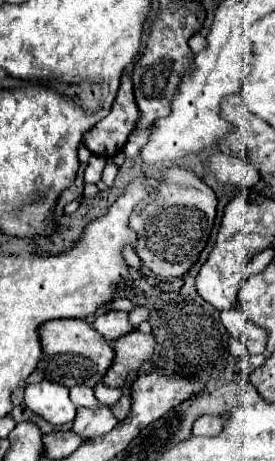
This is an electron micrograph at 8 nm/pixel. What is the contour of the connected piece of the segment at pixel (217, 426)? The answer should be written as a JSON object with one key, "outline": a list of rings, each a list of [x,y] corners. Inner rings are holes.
{"outline":[[[203,415],[193,425],[193,435],[207,435],[215,437],[223,431],[223,425],[227,421],[227,415]]]}

